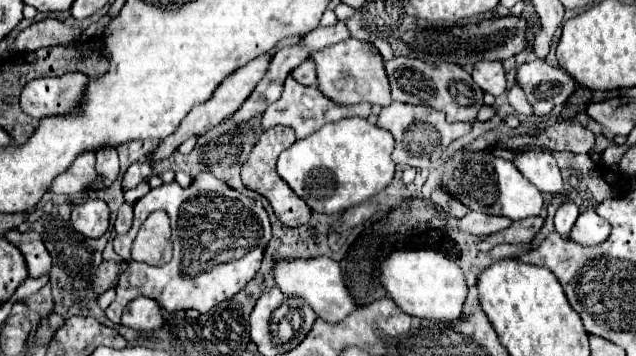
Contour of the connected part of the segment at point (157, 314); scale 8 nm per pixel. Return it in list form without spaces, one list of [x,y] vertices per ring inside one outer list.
[[[138,297],[136,301],[130,301],[130,305],[124,309],[122,323],[136,331],[156,331],[164,325],[160,305],[148,297]]]

